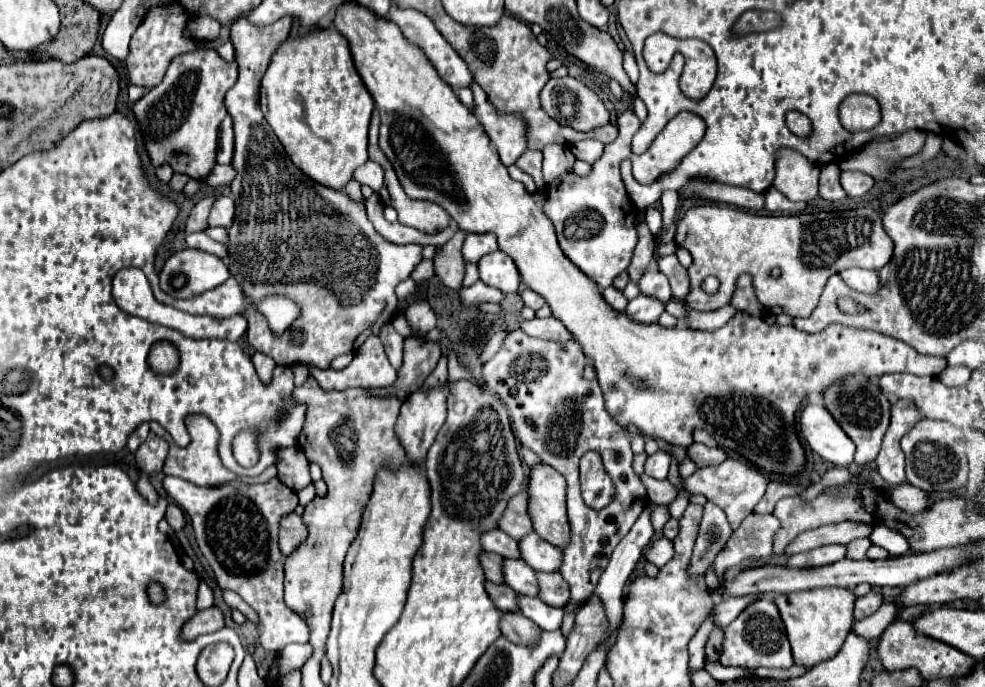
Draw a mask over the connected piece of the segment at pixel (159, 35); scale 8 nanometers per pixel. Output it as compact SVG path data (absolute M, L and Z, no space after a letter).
M174 1L170 5L160 5L160 7L154 7L148 11L144 23L138 27L138 31L134 33L134 37L130 41L130 55L126 59L130 81L134 85L144 85L150 89L156 87L162 81L170 61L176 55L182 55L182 53L188 53L188 51L194 51L200 47L194 39L184 35L188 17L190 17L188 11L178 1Z

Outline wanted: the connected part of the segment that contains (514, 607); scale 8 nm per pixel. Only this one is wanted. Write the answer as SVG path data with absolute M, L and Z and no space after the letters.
M488 581L486 591L488 591L490 599L494 601L494 605L498 609L502 609L504 613L518 613L520 611L516 593L508 585L496 585L496 583Z

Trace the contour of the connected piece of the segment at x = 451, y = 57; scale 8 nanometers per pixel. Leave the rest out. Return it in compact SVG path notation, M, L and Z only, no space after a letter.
M392 3L392 9L390 9L390 19L402 29L404 37L410 41L410 43L416 43L424 55L430 59L430 63L436 67L438 75L452 87L452 89L460 89L460 87L470 87L474 83L474 75L470 73L468 65L464 63L464 59L452 49L452 45L440 35L440 31L436 31L432 19L428 19L426 15L422 15L420 11L414 11L414 9L400 9Z

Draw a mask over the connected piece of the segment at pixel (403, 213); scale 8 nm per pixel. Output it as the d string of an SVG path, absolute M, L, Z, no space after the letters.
M374 111L372 113L372 121L370 121L370 145L368 145L368 153L370 159L376 161L378 165L382 165L386 177L384 177L384 189L388 193L388 203L396 209L398 213L398 221L414 227L422 233L438 233L442 229L448 227L450 223L450 215L436 203L428 203L428 201L420 201L420 199L410 199L404 189L398 183L398 177L394 173L392 163L386 159L386 155L382 153L382 149L378 147L378 127L380 127L380 117Z

